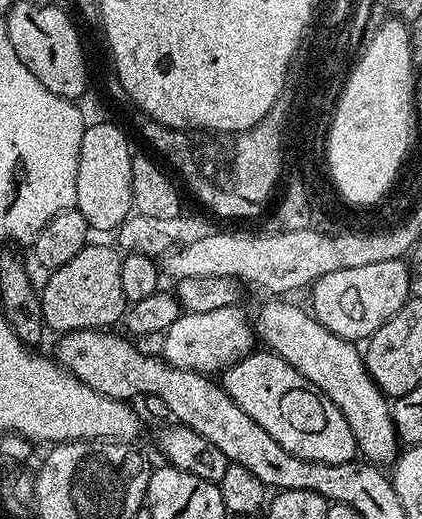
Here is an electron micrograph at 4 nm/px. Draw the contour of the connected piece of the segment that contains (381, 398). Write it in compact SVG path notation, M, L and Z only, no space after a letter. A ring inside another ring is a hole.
M265 299L255 317L255 333L266 350L281 357L303 379L311 382L320 393L347 419L351 435L355 435L357 452L364 460L385 467L396 462L399 456L399 438L393 422L393 405L390 398L371 379L365 366L362 350L352 341L345 341L339 335L327 331L316 317L305 313L289 299Z

